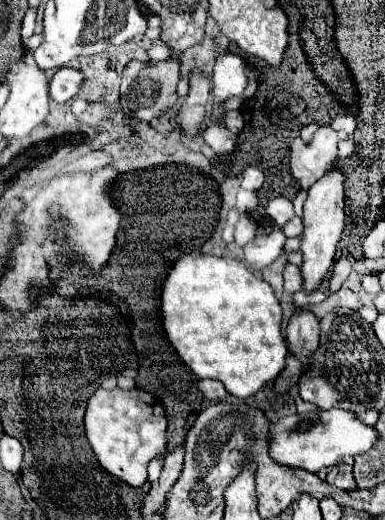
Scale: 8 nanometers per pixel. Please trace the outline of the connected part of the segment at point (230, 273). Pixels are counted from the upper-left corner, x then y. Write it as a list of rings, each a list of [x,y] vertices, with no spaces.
[[[185,254],[175,262],[163,284],[161,312],[163,328],[181,361],[199,378],[223,382],[225,390],[233,396],[255,396],[267,382],[275,380],[285,370],[289,346],[281,334],[283,310],[279,300],[271,286],[253,274],[241,260],[217,258],[209,254]]]

